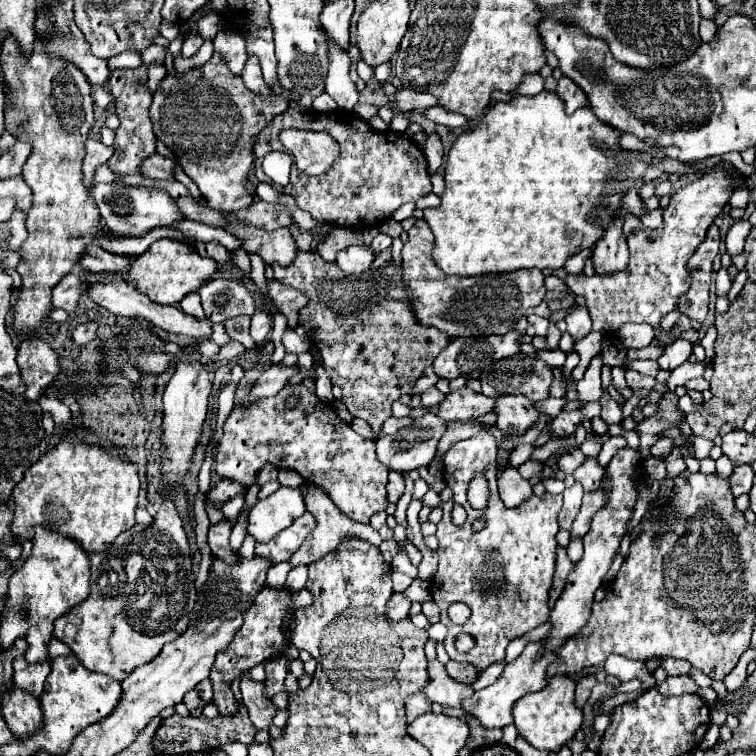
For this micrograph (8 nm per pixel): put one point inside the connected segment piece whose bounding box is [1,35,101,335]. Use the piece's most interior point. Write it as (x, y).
(49, 105)

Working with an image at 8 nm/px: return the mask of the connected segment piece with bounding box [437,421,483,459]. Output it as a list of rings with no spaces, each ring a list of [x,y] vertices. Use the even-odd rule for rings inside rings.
[[[475,421],[451,423],[451,425],[447,427],[447,431],[445,431],[445,435],[441,437],[439,445],[437,445],[437,459],[443,459],[445,451],[447,451],[451,445],[455,445],[455,441],[459,441],[459,439],[469,439],[475,431],[481,431],[481,429],[483,429],[483,427],[481,427],[479,423],[475,423]]]

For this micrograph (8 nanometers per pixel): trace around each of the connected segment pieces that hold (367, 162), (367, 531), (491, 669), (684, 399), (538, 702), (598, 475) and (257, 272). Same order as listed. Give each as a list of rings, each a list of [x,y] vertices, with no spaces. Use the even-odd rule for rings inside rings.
[[[291,107],[287,111],[289,129],[327,131],[341,145],[341,153],[337,161],[317,177],[309,177],[297,167],[291,167],[289,185],[277,189],[277,193],[291,195],[303,211],[309,211],[317,221],[329,223],[333,227],[379,227],[403,203],[415,203],[419,197],[429,195],[429,163],[423,149],[409,135],[395,133],[391,129],[379,133],[365,123],[367,121],[355,113],[343,109],[335,113],[301,113]],[[321,211],[323,215],[319,215]]]
[[[303,485],[301,487],[301,495],[303,495],[303,501],[305,501],[305,509],[315,517],[317,525],[315,529],[309,533],[309,537],[301,543],[301,547],[293,553],[291,557],[291,565],[297,567],[297,565],[309,565],[313,561],[319,561],[321,557],[325,557],[327,553],[331,553],[333,549],[337,549],[337,545],[345,539],[345,537],[361,537],[373,545],[379,545],[381,543],[381,537],[379,533],[371,527],[371,525],[365,525],[365,523],[357,523],[357,521],[349,521],[349,517],[345,517],[335,505],[333,501],[329,499],[329,495],[323,491],[323,489],[317,489],[317,485]]]
[[[504,660],[490,665],[480,674],[478,679],[472,685],[472,689],[476,692],[493,684],[500,677],[505,665],[506,663]]]
[[[686,394],[679,399],[678,408],[681,408],[681,411],[688,414],[690,412],[703,411],[704,405],[703,402],[700,404],[693,403],[690,396]]]
[[[555,675],[543,691],[521,697],[521,701],[513,705],[513,723],[517,733],[535,749],[553,753],[561,751],[561,747],[575,737],[583,723],[583,711],[575,707],[575,681],[565,675]]]
[[[587,457],[583,461],[583,465],[573,473],[573,477],[577,483],[581,483],[585,487],[585,491],[589,491],[589,489],[597,489],[597,485],[601,485],[603,471],[605,469],[597,463],[595,457]]]
[[[250,254],[250,262],[251,262],[251,273],[249,274],[250,279],[252,279],[259,288],[259,291],[262,294],[265,294],[267,291],[266,287],[266,277],[265,273],[265,263],[263,259],[257,254]]]

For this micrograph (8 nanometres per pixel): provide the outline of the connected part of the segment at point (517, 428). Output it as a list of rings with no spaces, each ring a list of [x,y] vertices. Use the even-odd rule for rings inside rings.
[[[521,395],[497,397],[497,427],[505,435],[525,435],[539,421],[535,403]]]

